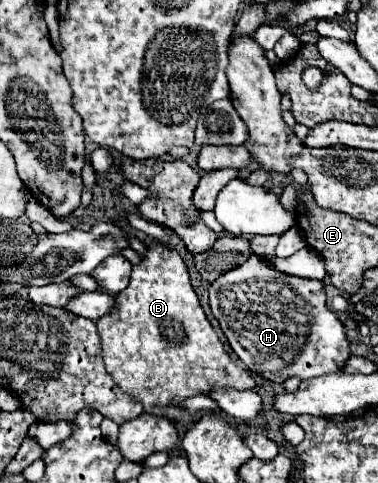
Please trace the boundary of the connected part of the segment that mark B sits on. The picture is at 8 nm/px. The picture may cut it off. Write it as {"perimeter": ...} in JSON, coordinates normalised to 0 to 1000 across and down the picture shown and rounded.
{"perimeter":[[[399,499],[368,549],[352,549],[336,598],[304,611],[304,636],[251,665],[267,698],[267,735],[283,772],[299,789],[341,818],[352,818],[389,855],[431,859],[452,872],[505,876],[521,859],[474,843],[474,834],[505,818],[532,818],[563,801],[616,801],[616,805],[675,805],[669,781],[627,760],[606,743],[590,710],[548,665],[526,619],[505,594],[495,553],[463,516]]]}

